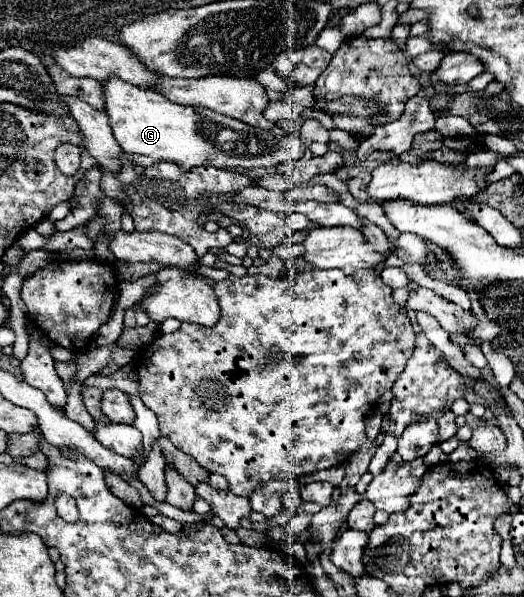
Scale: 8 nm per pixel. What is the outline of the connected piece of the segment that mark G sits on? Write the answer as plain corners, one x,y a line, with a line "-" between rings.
110,77
110,81
104,83
104,97
112,133
128,161
134,165
148,167
160,161
170,161
184,169
198,165
212,165
218,169
256,169
274,167
284,161
300,161
306,153
306,145
298,133
276,137
272,131
254,129
234,117
214,113
206,107
174,103
154,89
140,89
120,77

